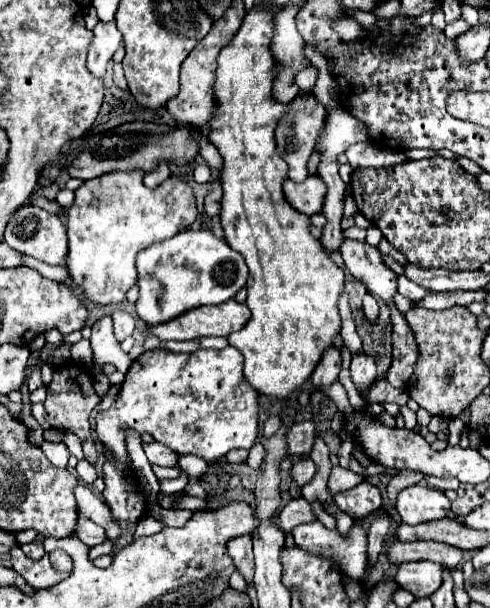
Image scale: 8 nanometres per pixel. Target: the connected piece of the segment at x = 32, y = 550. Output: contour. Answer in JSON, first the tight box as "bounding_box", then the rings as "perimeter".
{"bounding_box":[20,534,44,560],"perimeter":[[[40,534],[34,542],[30,542],[30,544],[22,544],[20,548],[22,548],[22,552],[24,552],[28,558],[32,558],[32,560],[40,560],[40,558],[44,556],[44,546],[42,546],[42,542],[44,542],[44,536]]]}

